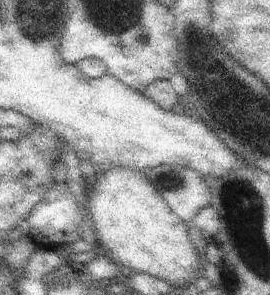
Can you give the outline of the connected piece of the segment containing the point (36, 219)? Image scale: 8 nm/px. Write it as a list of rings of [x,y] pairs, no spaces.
[[[51,183],[43,199],[31,209],[27,223],[29,223],[29,239],[39,247],[63,247],[67,243],[83,241],[81,233],[87,225],[87,215],[79,213],[77,207],[77,191],[67,183]]]

